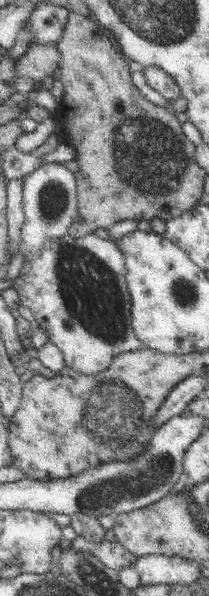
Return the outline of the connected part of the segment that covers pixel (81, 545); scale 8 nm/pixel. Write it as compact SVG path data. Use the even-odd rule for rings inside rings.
M77 536L72 545L77 547L77 553L91 553L101 560L107 567L115 571L123 571L123 569L133 568L137 563L138 557L133 555L131 551L127 551L119 542L110 542L105 539L103 541L87 541L87 538Z

